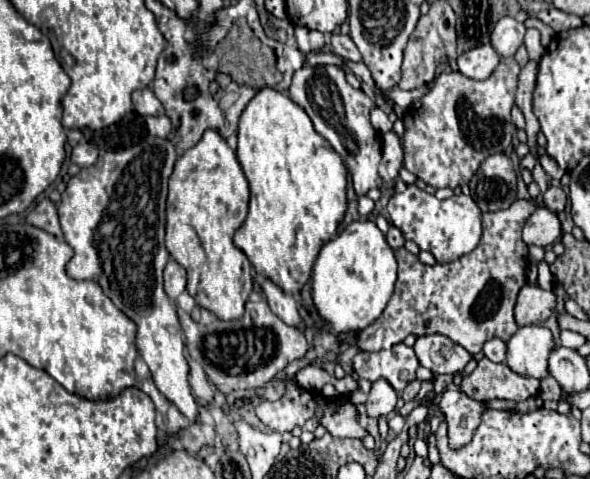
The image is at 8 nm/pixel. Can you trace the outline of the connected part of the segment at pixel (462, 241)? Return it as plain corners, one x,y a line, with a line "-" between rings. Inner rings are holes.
410,184
402,194
394,194
388,202
388,214
392,224
404,234
406,240
412,240
420,250
434,254
436,262
452,262
476,248
482,236
482,212
470,196
456,194
446,200
438,200
434,194
420,190
416,184

